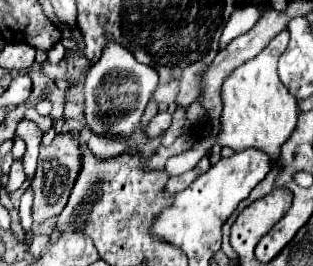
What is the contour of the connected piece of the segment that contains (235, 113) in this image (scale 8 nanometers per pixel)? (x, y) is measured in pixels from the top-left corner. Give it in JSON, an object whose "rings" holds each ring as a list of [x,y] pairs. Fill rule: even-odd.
{"rings":[[[287,30],[277,34],[269,42],[269,46],[253,60],[239,66],[223,84],[223,110],[220,117],[221,130],[217,142],[233,148],[235,152],[257,148],[265,150],[273,158],[273,164],[281,156],[281,146],[291,138],[293,130],[297,128],[297,102],[289,94],[287,86],[279,80],[277,74],[277,60],[285,52],[287,46]],[[261,96],[261,100],[257,98]]]}

